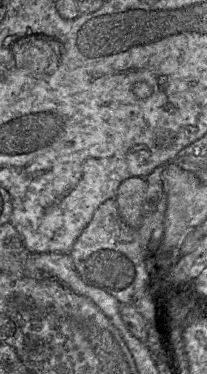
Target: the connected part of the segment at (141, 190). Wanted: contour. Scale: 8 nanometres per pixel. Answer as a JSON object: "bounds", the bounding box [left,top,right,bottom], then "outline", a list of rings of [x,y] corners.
{"bounds":[114,177,146,229],"outline":[[[131,177],[121,183],[114,198],[121,218],[131,228],[138,229],[141,224],[146,189],[145,178]]]}

